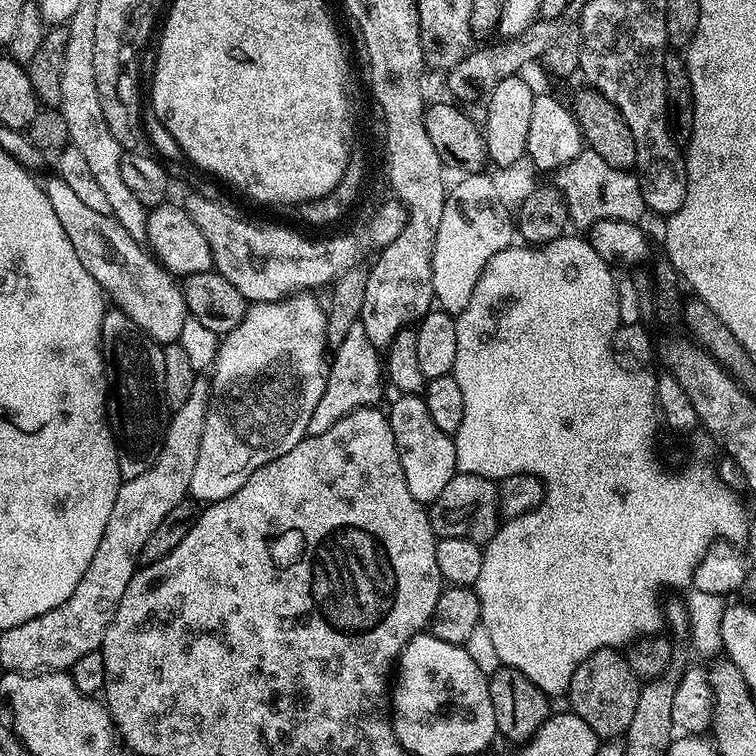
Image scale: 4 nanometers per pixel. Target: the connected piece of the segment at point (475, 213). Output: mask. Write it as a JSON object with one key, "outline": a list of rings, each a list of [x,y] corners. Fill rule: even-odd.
{"outline":[[[486,172],[477,176],[465,177],[464,184],[460,185],[445,197],[442,221],[439,222],[438,234],[435,238],[435,250],[432,255],[432,277],[434,278],[435,301],[445,312],[459,315],[464,312],[473,298],[473,292],[479,283],[486,267],[502,249],[511,247],[516,236],[516,224],[511,209],[501,203],[498,188],[493,175]]]}

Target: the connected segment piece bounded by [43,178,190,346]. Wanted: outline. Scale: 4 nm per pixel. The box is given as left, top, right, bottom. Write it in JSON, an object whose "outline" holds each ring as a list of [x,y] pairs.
{"outline":[[[52,178],[49,184],[43,185],[43,189],[46,198],[50,198],[50,206],[54,206],[54,214],[58,214],[58,222],[62,222],[62,230],[66,230],[66,238],[70,238],[74,246],[74,254],[78,254],[82,266],[86,266],[94,282],[98,282],[111,299],[112,296],[116,299],[113,301],[151,340],[155,340],[161,346],[177,343],[181,339],[180,335],[183,334],[184,327],[190,324],[188,307],[184,301],[181,285],[170,279],[169,273],[157,263],[153,253],[146,250],[141,241],[130,238],[130,234],[122,230],[122,226],[112,215],[98,214],[98,210],[93,210],[90,206],[83,204],[74,195],[74,190],[66,186],[66,182],[62,182],[59,178]]]}

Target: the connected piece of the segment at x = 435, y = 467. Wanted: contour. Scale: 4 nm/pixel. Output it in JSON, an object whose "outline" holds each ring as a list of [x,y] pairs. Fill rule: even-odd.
{"outline":[[[400,394],[395,397],[392,409],[386,415],[390,422],[390,430],[394,430],[394,442],[398,446],[398,458],[402,462],[402,474],[406,474],[406,486],[410,486],[410,494],[420,504],[431,505],[432,501],[442,494],[446,482],[455,476],[456,446],[449,433],[438,430],[434,418],[430,418],[430,410],[426,410],[426,402],[420,394]]]}

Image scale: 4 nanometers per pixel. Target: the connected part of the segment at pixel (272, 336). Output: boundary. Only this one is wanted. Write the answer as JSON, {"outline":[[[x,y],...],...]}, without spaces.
{"outline":[[[296,294],[286,300],[276,300],[270,304],[253,303],[249,307],[246,318],[234,330],[227,332],[219,341],[220,349],[216,352],[216,384],[214,380],[214,388],[215,391],[217,388],[220,393],[217,396],[215,393],[214,399],[211,401],[208,418],[204,423],[202,446],[198,446],[198,462],[194,462],[194,474],[190,474],[188,496],[193,501],[207,506],[218,502],[222,498],[230,498],[230,494],[234,494],[240,489],[242,482],[246,482],[246,478],[250,478],[250,474],[254,474],[254,470],[266,466],[266,462],[274,462],[274,458],[282,458],[282,454],[294,450],[294,446],[298,446],[298,442],[302,442],[304,437],[308,435],[310,417],[314,414],[314,406],[318,406],[318,398],[322,398],[322,394],[326,390],[328,369],[330,367],[330,353],[326,342],[326,322],[328,317],[325,309],[323,307],[320,309],[319,302],[312,296],[315,295]]]}

